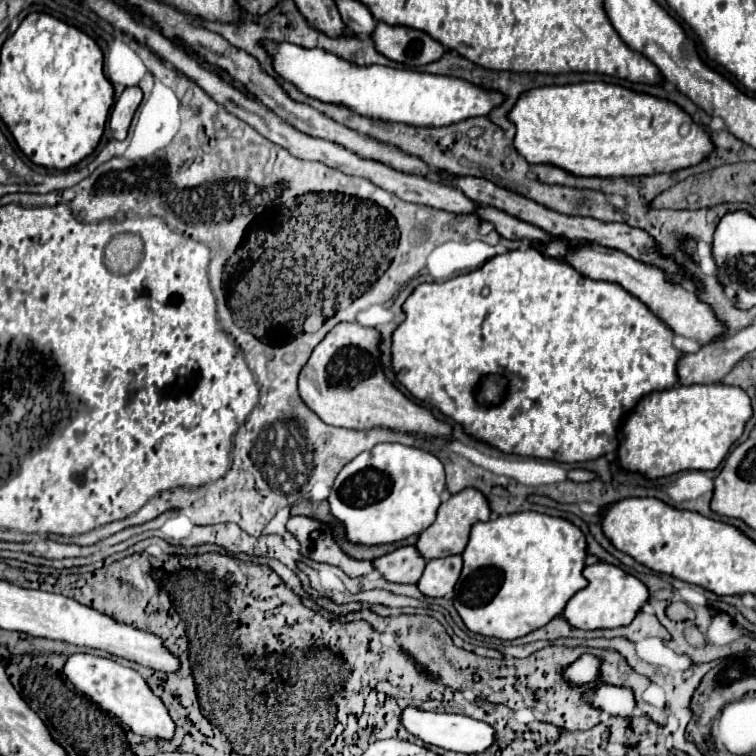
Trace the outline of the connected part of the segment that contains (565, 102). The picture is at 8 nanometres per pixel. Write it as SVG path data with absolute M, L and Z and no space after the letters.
M602 81L528 89L514 103L508 119L516 127L514 147L530 165L552 163L554 167L564 167L564 171L580 177L640 177L672 173L700 163L712 151L708 131L696 125L678 105Z

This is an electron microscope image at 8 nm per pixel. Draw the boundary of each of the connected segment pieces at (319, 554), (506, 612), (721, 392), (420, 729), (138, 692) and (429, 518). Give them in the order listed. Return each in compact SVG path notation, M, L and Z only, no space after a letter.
M290 517L288 521L288 531L300 541L302 545L302 555L306 555L308 559L320 561L320 563L328 563L328 565L336 565L340 567L348 577L362 577L374 571L372 561L358 561L348 557L340 545L334 541L334 537L330 535L330 527L318 519L312 517Z
M536 511L512 513L496 517L484 523L476 523L470 533L470 541L462 553L464 569L454 589L454 607L460 613L466 627L474 633L498 637L498 639L516 639L524 637L530 631L536 631L558 617L566 603L588 585L582 575L588 543L584 533L562 517L550 517Z
M724 383L680 385L650 393L636 405L624 423L618 463L622 469L644 473L648 479L670 477L694 469L712 471L740 439L750 417L752 403L746 391Z
M406 707L402 713L402 725L406 731L412 735L420 737L428 745L438 745L446 751L456 751L456 753L484 753L488 751L494 741L496 741L496 731L492 725L466 717L466 715L448 715L448 713L430 713L430 711L420 711L414 707Z
M72 653L64 663L64 675L68 681L84 695L88 695L104 711L116 715L126 723L134 733L144 737L162 737L170 739L174 735L174 721L168 715L164 703L150 691L146 681L130 667L124 667L112 659L96 657L88 653Z
M378 443L338 473L328 501L332 515L344 523L352 543L382 545L420 535L432 525L444 489L444 465L436 455L400 443Z

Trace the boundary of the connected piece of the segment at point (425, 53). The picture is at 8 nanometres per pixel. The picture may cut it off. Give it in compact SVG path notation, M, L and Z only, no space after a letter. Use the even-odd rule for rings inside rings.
M384 21L374 29L374 45L388 59L408 67L422 67L444 55L444 47L428 33L412 27L392 27Z

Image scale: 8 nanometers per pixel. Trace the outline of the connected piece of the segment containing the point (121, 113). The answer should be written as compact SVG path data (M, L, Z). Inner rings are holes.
M126 87L120 99L116 101L112 113L110 113L110 131L118 141L124 141L128 135L130 121L134 117L134 111L138 109L142 101L142 89L140 87Z

